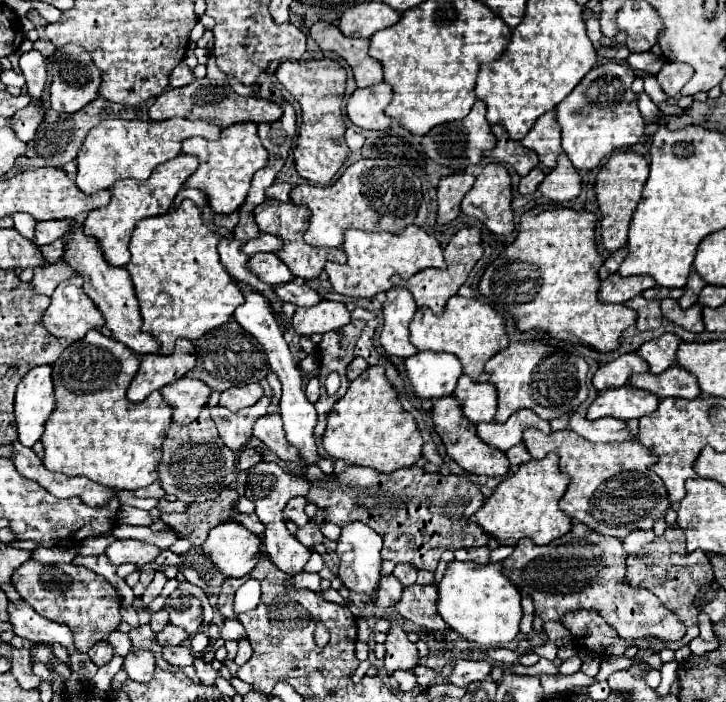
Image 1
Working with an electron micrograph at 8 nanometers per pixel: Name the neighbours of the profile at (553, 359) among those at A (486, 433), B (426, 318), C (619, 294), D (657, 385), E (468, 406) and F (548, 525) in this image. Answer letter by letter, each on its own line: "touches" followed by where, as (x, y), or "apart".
A: touches (518, 410)
B: touches (492, 356)
C: apart
D: apart
E: touches (496, 398)
F: apart

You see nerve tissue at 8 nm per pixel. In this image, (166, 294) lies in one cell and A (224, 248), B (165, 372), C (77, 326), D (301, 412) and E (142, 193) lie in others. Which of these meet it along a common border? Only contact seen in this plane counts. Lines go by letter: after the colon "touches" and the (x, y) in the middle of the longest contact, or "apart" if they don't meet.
A: touches (221, 261)
B: touches (174, 345)
C: apart
D: touches (242, 295)
E: touches (136, 226)

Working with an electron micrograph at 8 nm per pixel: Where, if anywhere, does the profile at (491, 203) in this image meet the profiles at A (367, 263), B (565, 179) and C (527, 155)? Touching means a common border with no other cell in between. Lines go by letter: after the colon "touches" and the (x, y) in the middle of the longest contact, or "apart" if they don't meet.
A: apart
B: apart
C: touches (504, 165)

